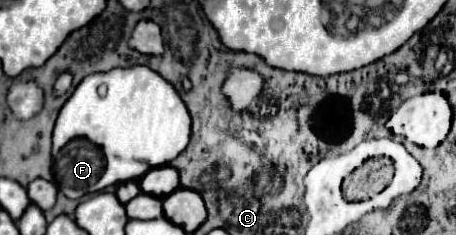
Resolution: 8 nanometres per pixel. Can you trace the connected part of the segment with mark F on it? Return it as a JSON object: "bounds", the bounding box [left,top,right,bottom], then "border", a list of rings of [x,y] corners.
{"bounds":[53,65,191,197],"border":[[[147,65],[93,73],[75,87],[59,111],[53,129],[55,181],[71,197],[97,193],[109,185],[139,179],[149,169],[171,163],[187,147],[189,139],[191,115],[175,87],[159,73]]]}

